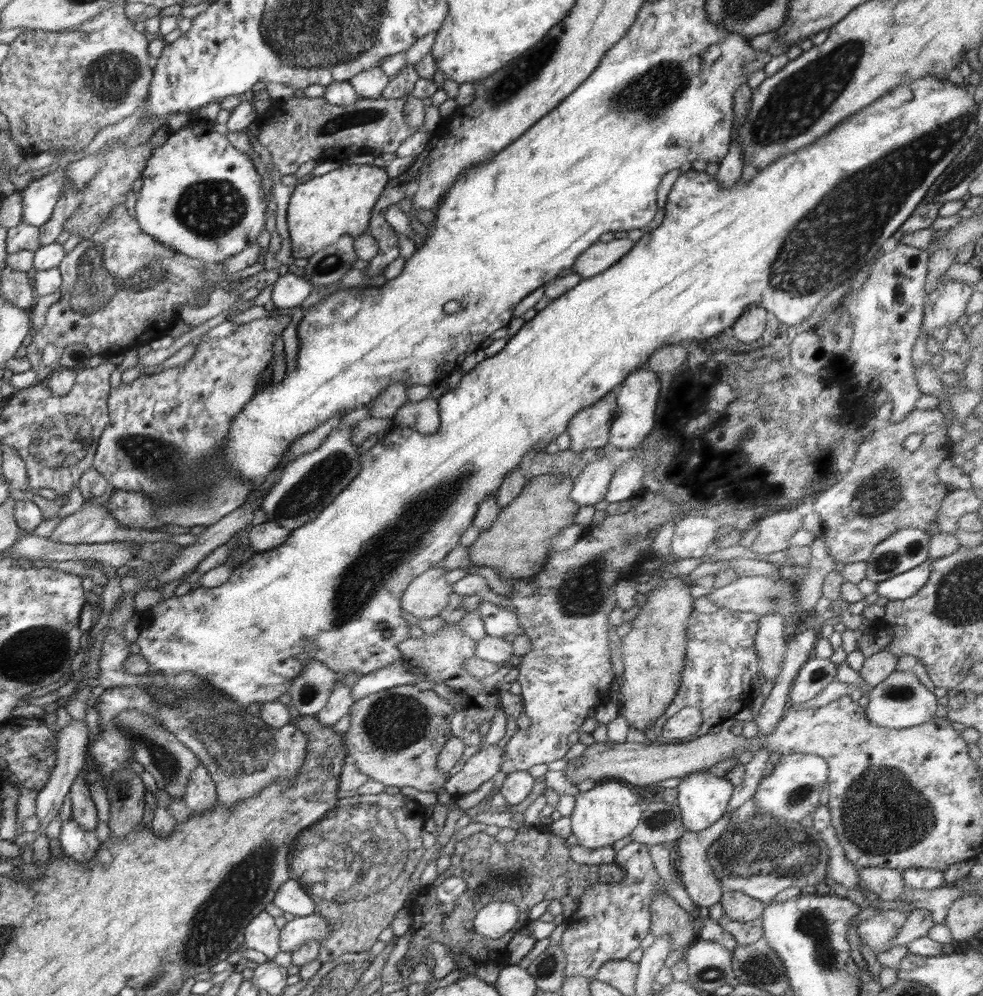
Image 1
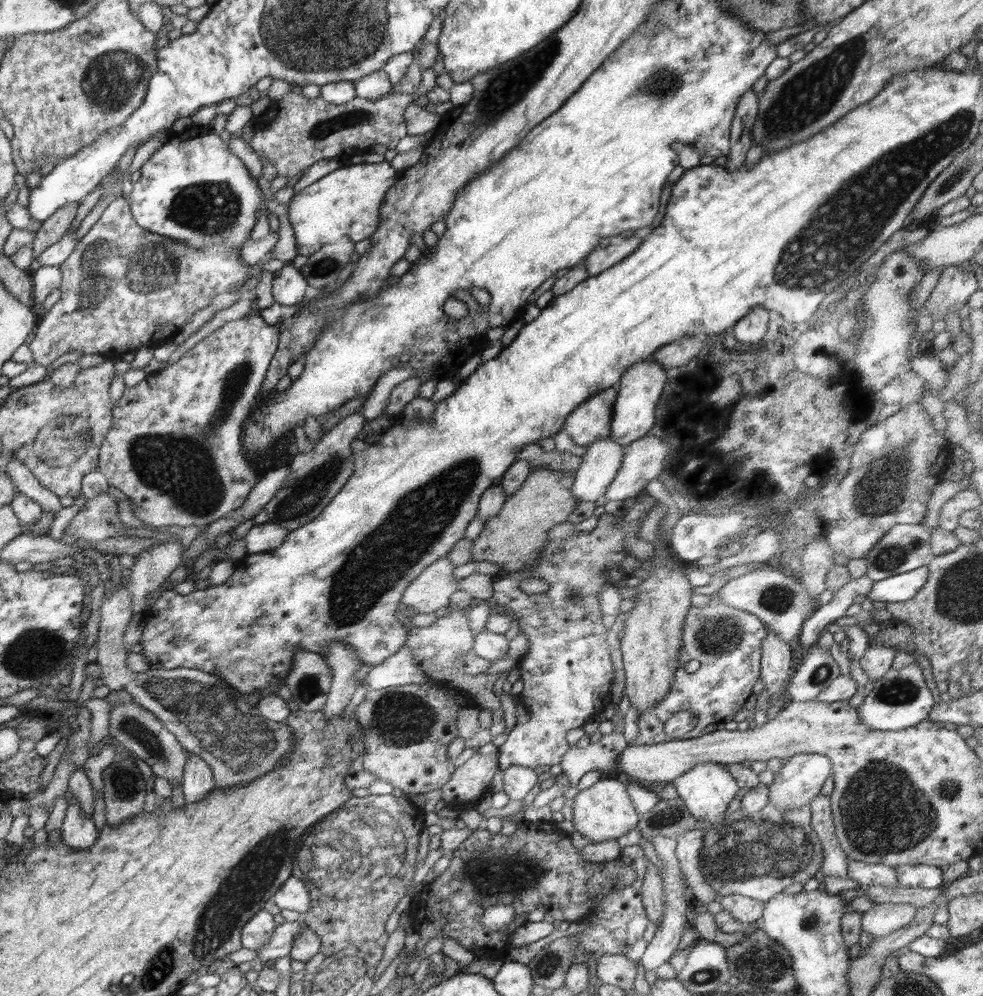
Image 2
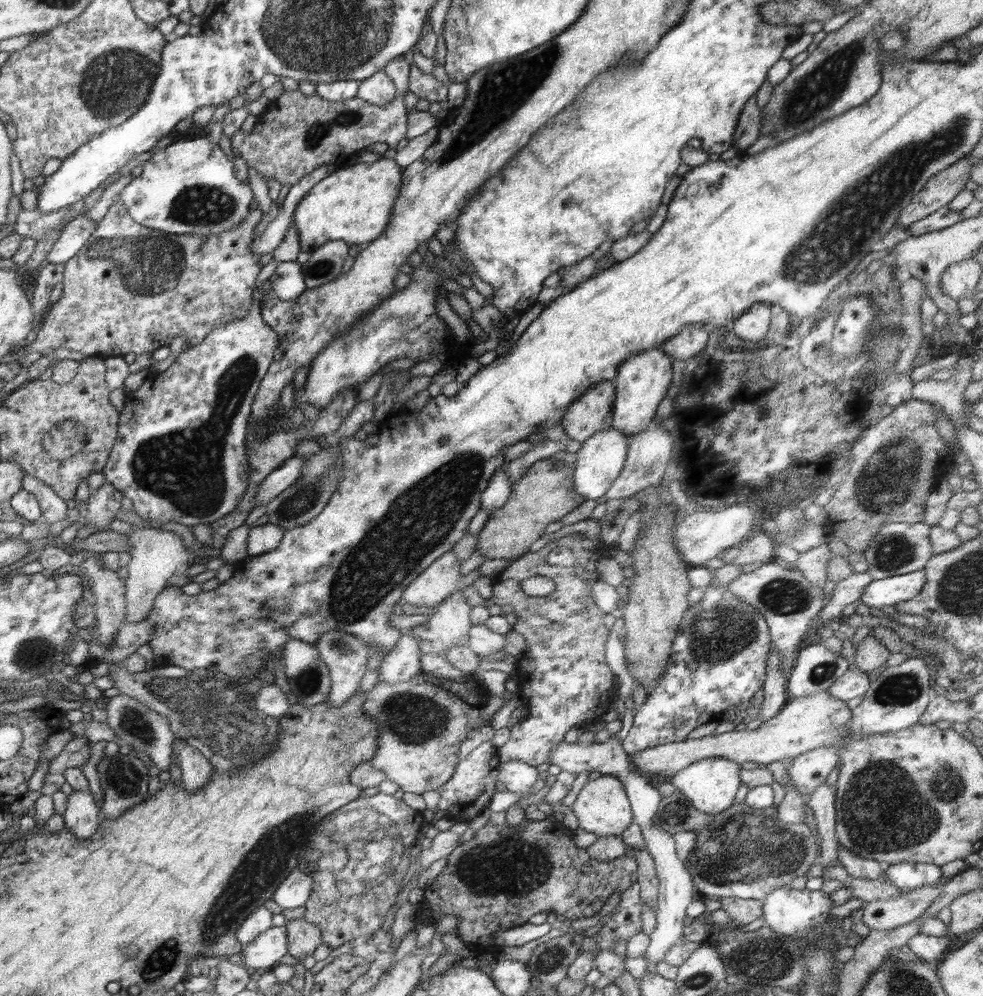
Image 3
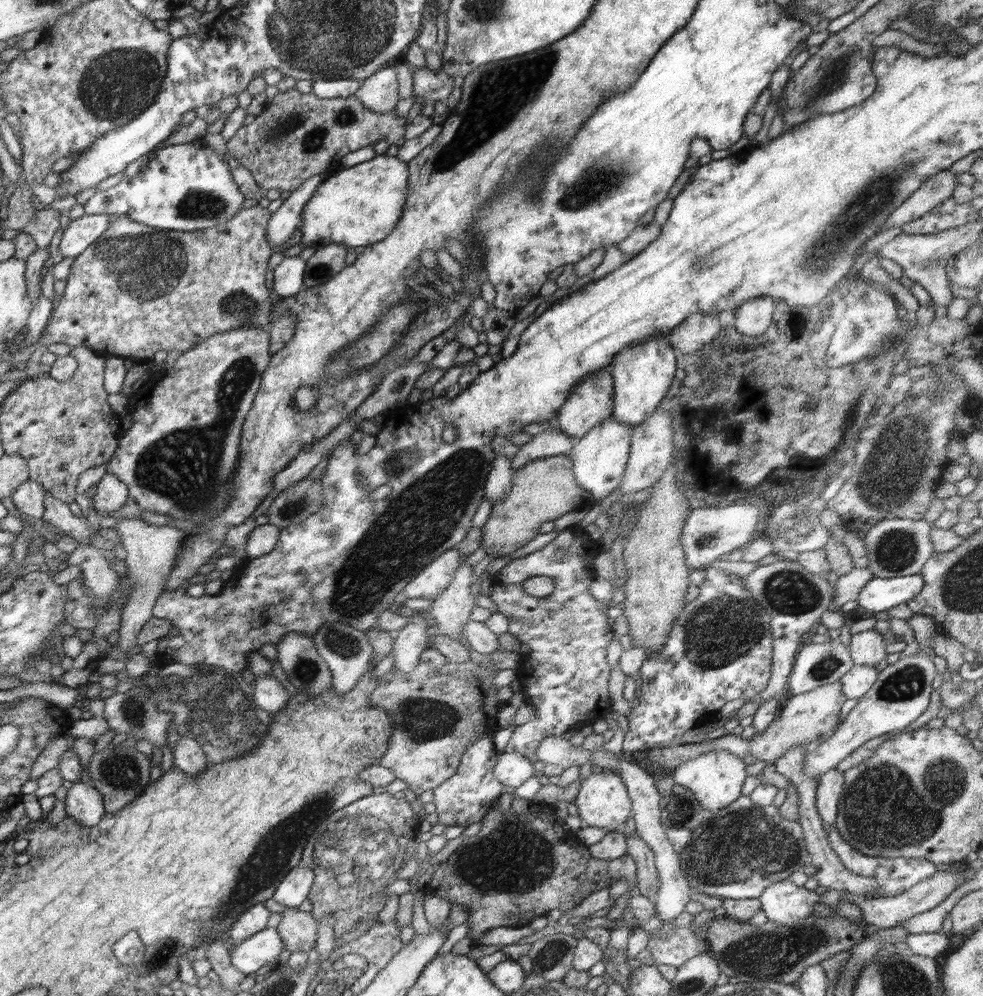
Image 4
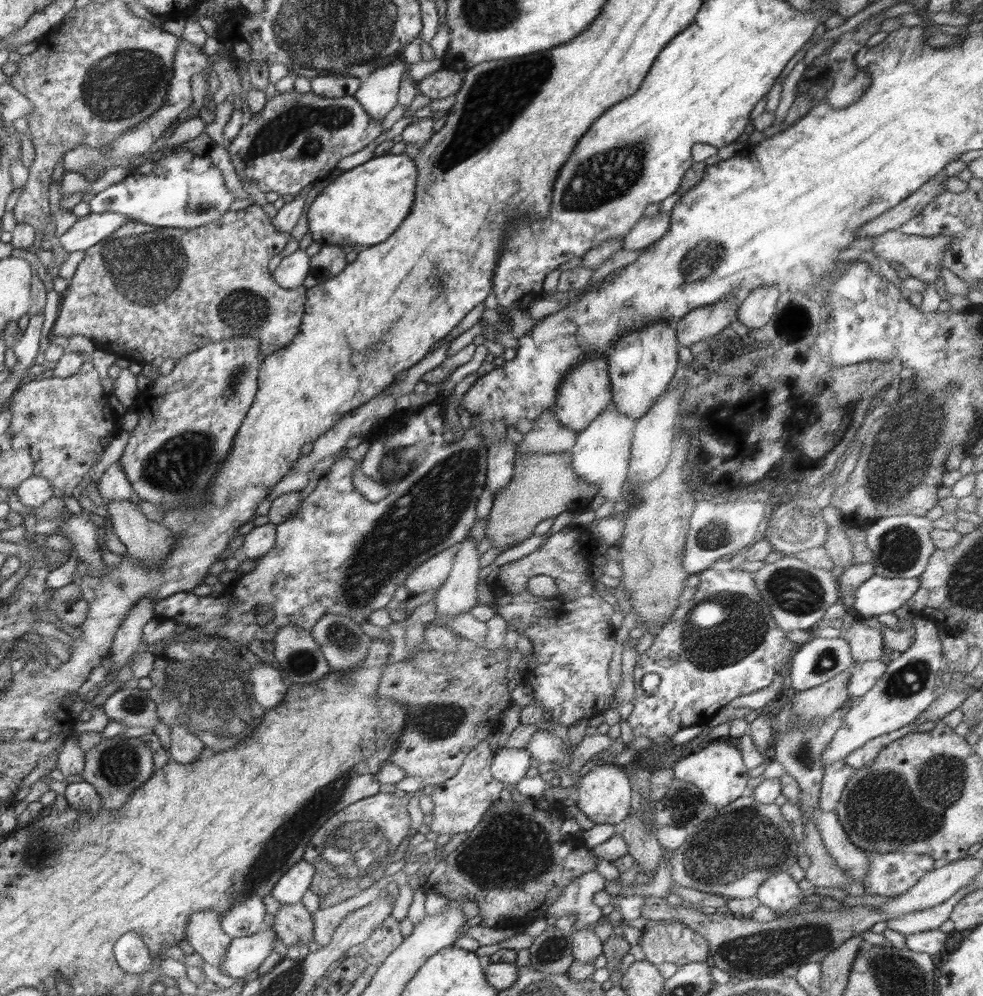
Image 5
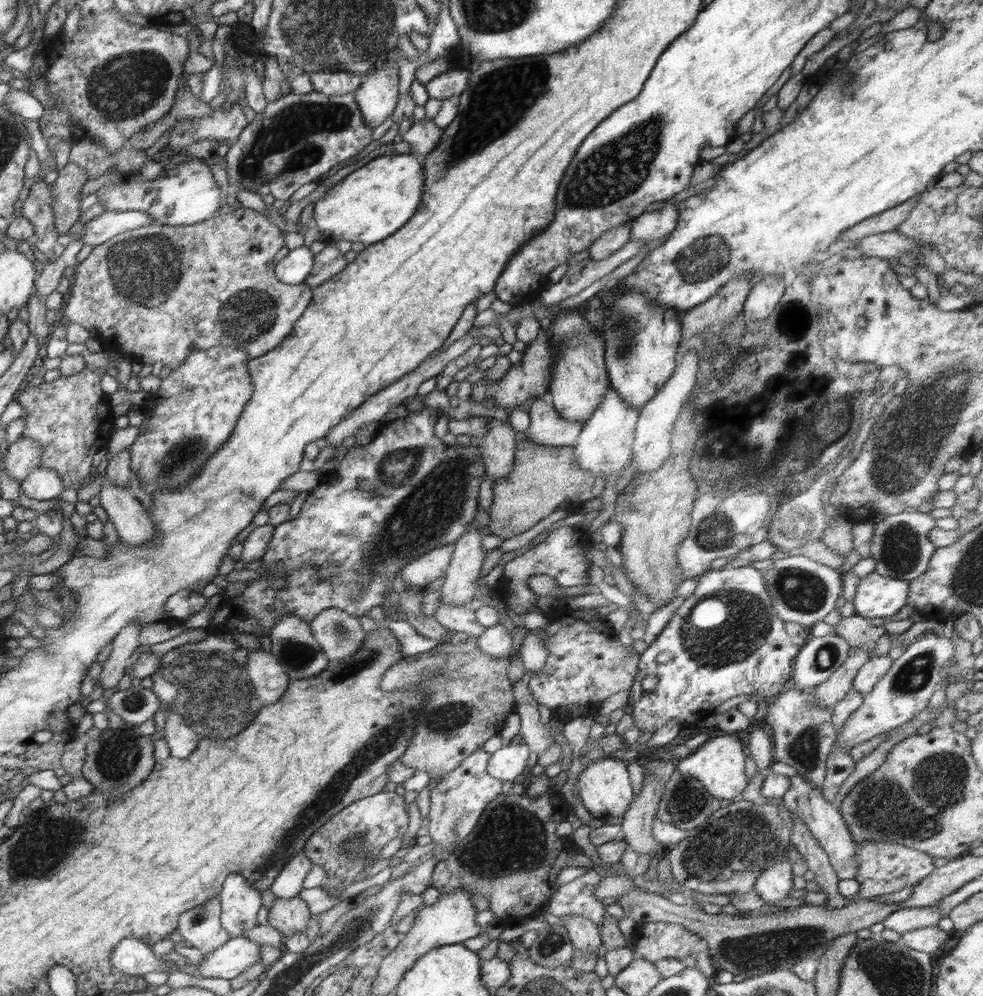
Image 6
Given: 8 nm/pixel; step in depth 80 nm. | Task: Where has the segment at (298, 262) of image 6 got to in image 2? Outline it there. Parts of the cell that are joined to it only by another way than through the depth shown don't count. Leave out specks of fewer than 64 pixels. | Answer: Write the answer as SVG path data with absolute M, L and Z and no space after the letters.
M284 265L273 273L272 294L278 304L296 306L306 299L306 288L309 284L300 269L296 269L294 265Z

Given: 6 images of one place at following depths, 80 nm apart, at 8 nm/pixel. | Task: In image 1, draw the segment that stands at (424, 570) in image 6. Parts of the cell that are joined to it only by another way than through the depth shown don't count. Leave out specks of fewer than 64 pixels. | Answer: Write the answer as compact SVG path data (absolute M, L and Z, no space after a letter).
M437 565L417 576L403 592L401 610L418 620L438 616L448 607L452 584L446 581L446 570Z

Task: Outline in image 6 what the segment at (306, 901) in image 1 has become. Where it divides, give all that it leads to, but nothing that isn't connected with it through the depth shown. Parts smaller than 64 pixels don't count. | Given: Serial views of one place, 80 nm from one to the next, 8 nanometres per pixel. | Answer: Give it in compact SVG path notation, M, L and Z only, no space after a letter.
M300 851L300 853L294 854L294 857L288 858L285 868L270 887L272 894L280 899L299 897L300 892L304 889L302 883L310 870L312 870L312 864L306 857L306 852Z

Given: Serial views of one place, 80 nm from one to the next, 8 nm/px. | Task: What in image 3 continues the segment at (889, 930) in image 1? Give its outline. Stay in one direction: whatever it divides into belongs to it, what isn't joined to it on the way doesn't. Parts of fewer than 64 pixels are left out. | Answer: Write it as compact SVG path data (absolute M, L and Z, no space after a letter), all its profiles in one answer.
M940 879L940 883L936 885L924 886L914 891L905 892L898 899L864 902L862 922L870 931L891 930L914 922L934 904L938 894L942 894L945 880L948 879Z

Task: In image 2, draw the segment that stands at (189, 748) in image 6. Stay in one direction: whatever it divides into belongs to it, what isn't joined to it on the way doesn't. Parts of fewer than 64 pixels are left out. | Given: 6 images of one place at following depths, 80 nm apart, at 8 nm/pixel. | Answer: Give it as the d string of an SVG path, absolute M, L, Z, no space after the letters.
M189 752L181 782L185 802L198 802L206 798L215 787L213 772L208 763Z

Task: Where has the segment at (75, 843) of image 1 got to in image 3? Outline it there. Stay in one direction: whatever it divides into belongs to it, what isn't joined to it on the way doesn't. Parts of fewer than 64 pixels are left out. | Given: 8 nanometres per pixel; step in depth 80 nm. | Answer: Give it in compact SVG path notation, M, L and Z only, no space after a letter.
M73 790L67 796L64 812L65 828L78 840L88 840L98 830L99 809L90 790Z

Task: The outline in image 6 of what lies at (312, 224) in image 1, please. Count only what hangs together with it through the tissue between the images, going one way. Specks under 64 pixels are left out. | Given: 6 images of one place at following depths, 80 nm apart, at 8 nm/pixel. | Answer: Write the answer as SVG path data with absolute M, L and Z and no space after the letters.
M414 153L387 154L380 155L372 159L364 166L348 174L342 181L336 183L319 201L314 203L313 217L316 226L322 234L320 240L328 245L340 242L340 240L350 240L350 242L361 242L370 245L393 235L418 208L419 200L422 196L424 183L424 168L421 158Z

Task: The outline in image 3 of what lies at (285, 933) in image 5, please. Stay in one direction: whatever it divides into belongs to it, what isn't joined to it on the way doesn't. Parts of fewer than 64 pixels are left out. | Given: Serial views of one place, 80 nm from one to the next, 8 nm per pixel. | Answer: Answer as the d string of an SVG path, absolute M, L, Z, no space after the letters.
M306 919L286 922L284 928L289 938L289 953L298 961L306 956L313 956L314 950L323 943L318 927L308 923Z

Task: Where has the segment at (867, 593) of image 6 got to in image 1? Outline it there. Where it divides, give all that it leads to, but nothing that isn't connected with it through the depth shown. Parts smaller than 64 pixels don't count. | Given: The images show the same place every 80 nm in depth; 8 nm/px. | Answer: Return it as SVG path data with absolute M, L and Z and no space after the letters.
M929 558L924 563L908 572L897 574L878 583L877 593L889 601L906 600L914 596L929 579L932 560Z

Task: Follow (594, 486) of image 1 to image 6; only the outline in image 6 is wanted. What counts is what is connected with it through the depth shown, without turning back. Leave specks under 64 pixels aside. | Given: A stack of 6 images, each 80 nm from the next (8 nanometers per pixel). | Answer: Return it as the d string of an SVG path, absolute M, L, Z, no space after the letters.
M608 388L604 395L604 401L600 403L592 417L584 423L584 428L573 446L574 460L576 460L578 469L590 471L590 473L606 478L606 481L615 473L622 474L624 467L632 457L638 420L639 410L626 405L626 401L620 399L614 389Z

